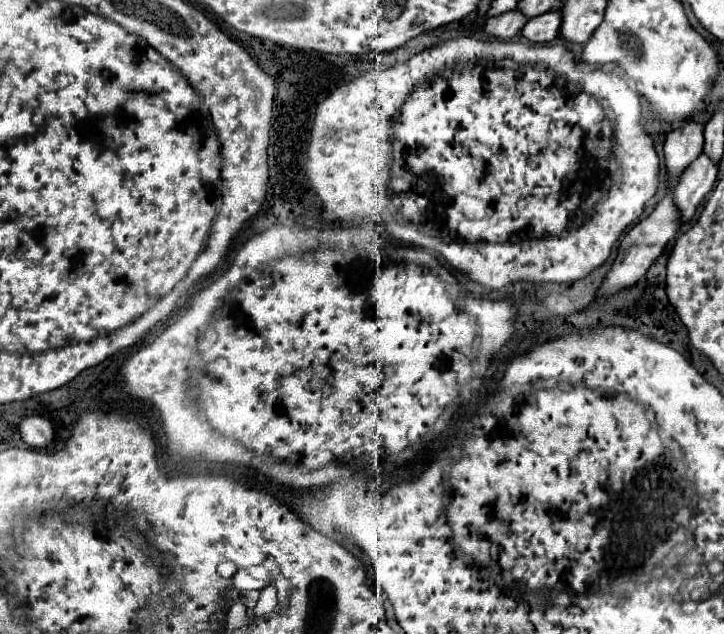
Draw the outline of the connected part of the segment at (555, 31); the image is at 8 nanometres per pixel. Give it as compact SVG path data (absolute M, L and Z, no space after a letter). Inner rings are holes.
M547 11L539 17L533 17L523 27L523 37L533 43L549 43L559 37L561 27L561 11Z

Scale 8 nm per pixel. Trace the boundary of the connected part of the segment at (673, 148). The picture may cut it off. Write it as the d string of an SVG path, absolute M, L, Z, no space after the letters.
M687 121L673 129L665 141L665 165L671 179L677 179L683 169L703 151L703 123Z

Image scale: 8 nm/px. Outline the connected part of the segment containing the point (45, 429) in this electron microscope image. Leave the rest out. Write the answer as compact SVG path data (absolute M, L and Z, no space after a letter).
M39 415L21 419L19 433L21 433L21 439L29 447L47 447L53 441L53 435L55 435L53 423L45 417L39 417Z

